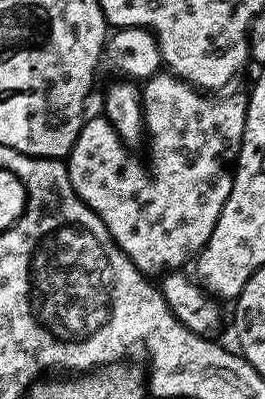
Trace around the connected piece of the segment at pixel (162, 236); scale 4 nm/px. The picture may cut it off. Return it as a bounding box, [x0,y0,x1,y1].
[67,73,246,277]

